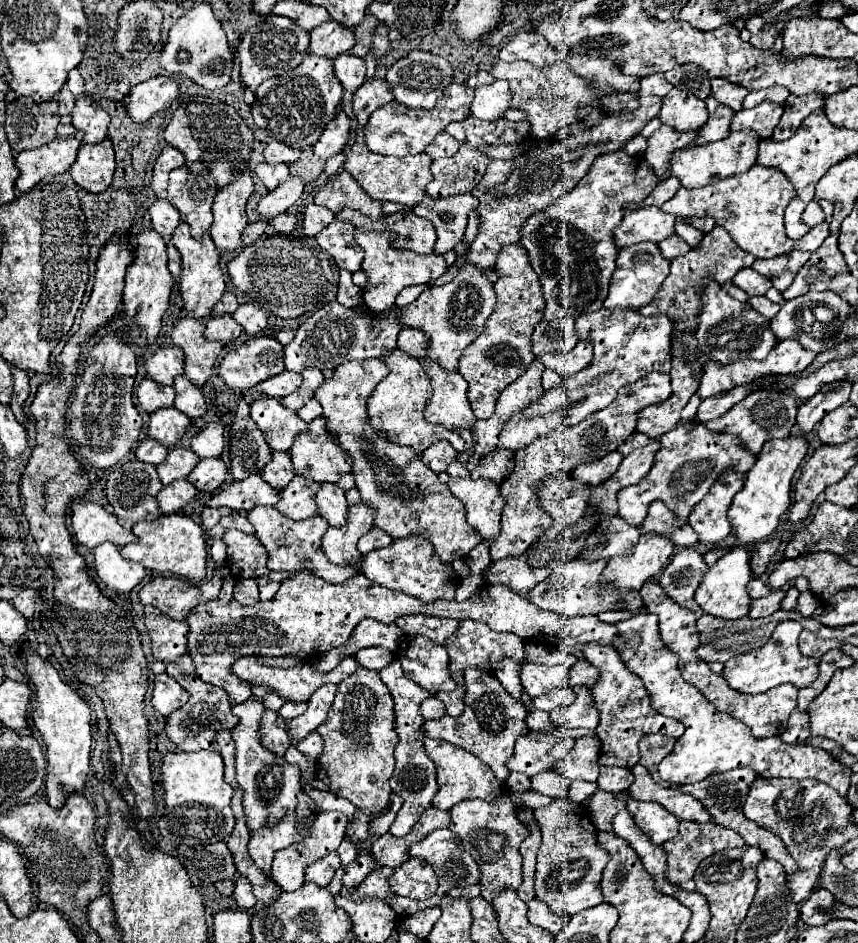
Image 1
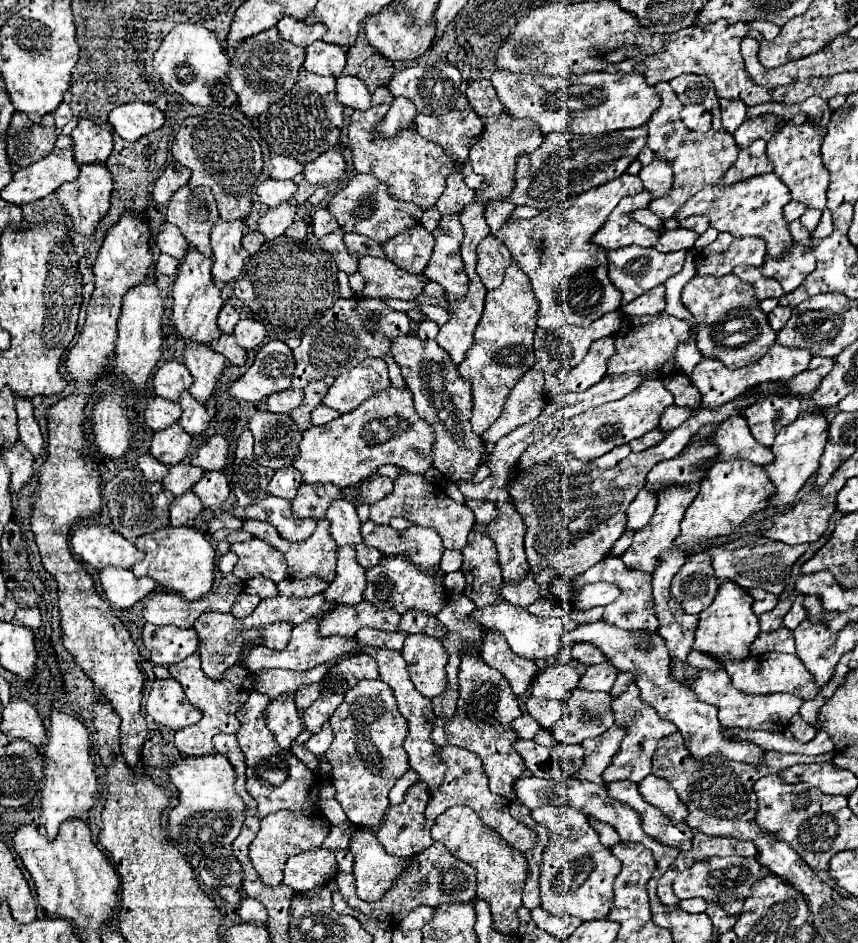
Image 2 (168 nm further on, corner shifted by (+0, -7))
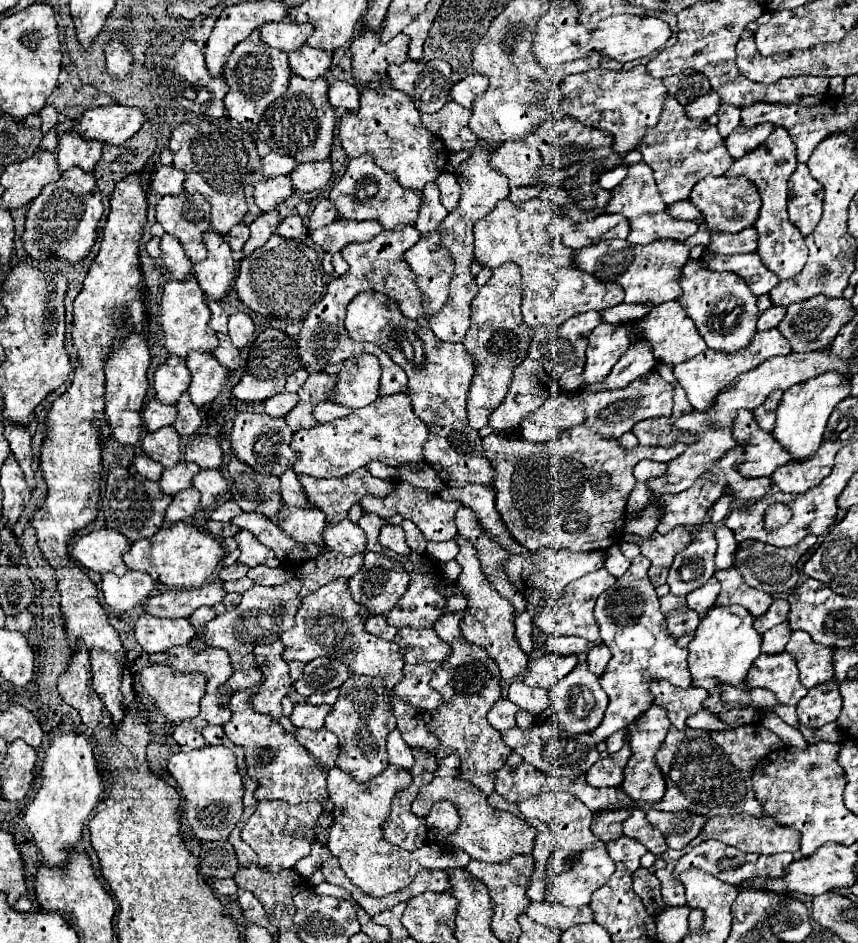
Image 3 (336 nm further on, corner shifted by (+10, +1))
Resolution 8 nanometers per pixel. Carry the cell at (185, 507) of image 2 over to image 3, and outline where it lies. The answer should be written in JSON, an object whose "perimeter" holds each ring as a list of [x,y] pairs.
{"perimeter":[[[186,488],[184,492],[178,492],[172,498],[172,504],[166,508],[164,520],[170,524],[188,520],[198,510],[198,504],[200,504],[200,492],[194,488]]]}

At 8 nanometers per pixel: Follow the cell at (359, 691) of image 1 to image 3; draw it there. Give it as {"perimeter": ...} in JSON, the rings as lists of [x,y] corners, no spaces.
{"perimeter":[[[352,674],[342,686],[340,696],[332,710],[326,716],[324,728],[334,732],[340,742],[340,754],[336,758],[336,766],[352,776],[356,782],[368,782],[370,778],[384,772],[388,766],[386,738],[388,732],[396,728],[396,718],[390,708],[390,698],[384,692],[384,684],[380,678],[356,676]]]}

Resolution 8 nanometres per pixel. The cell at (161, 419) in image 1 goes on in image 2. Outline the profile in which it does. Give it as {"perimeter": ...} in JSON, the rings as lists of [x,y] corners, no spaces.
{"perimeter":[[[172,424],[170,428],[152,436],[150,454],[154,454],[162,464],[172,466],[186,458],[190,442],[192,438],[186,434],[186,430],[180,424]]]}

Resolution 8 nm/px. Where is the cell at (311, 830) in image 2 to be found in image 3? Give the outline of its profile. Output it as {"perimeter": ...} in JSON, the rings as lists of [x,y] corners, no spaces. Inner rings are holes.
{"perimeter":[[[262,800],[258,802],[256,812],[248,818],[244,830],[242,830],[242,840],[258,854],[260,868],[266,872],[280,872],[284,868],[294,868],[294,864],[310,854],[310,844],[314,838],[314,826],[316,820],[322,816],[324,808],[320,802],[304,802],[290,806],[288,802],[282,800]],[[290,818],[298,820],[298,828],[292,834],[286,834],[286,822]]]}

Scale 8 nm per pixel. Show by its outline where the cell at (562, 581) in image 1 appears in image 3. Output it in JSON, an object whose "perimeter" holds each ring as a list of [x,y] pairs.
{"perimeter":[[[636,556],[624,576],[620,576],[616,584],[600,596],[594,608],[594,616],[600,626],[600,638],[612,652],[612,660],[600,676],[600,684],[608,694],[610,704],[600,726],[590,732],[596,742],[602,742],[612,732],[630,726],[642,712],[652,706],[654,696],[648,692],[650,680],[670,678],[670,684],[678,688],[692,686],[692,676],[686,662],[688,652],[684,648],[678,648],[676,640],[668,638],[666,620],[660,612],[656,590],[648,580],[648,568],[650,562],[644,556]]]}

